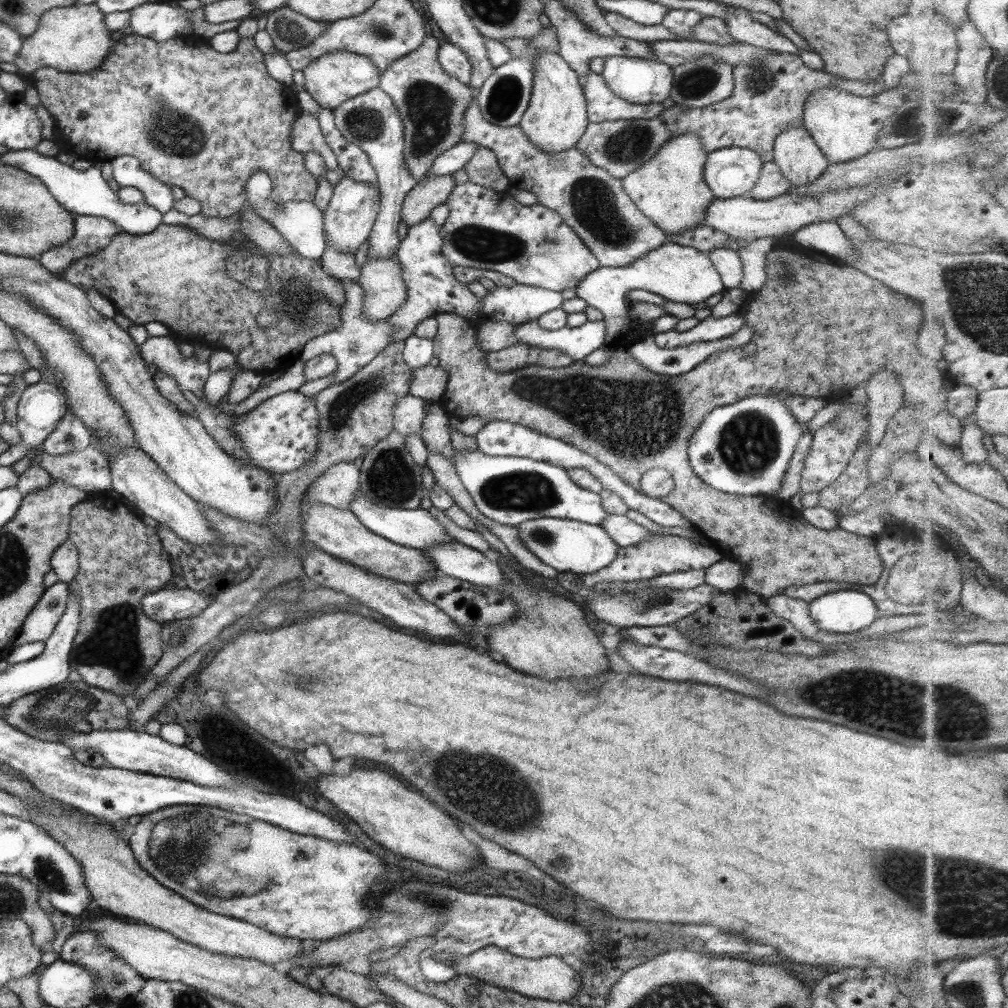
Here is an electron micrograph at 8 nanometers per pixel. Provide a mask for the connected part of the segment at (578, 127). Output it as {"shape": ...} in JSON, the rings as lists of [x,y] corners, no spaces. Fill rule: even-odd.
{"shape":[[[539,51],[533,58],[532,85],[527,108],[518,122],[533,145],[544,153],[570,149],[589,124],[577,73],[557,53]]]}

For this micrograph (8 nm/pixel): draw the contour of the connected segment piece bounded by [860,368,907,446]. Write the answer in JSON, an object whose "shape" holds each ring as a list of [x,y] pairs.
{"shape":[[[888,368],[875,371],[860,387],[867,395],[865,409],[868,414],[868,443],[876,446],[883,438],[893,413],[905,410],[905,391],[902,390],[898,376]]]}

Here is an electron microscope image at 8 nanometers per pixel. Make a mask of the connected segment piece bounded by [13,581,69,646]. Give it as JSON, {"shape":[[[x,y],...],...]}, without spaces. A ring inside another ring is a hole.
{"shape":[[[57,581],[47,587],[29,614],[32,616],[31,620],[23,620],[21,632],[13,644],[19,646],[28,642],[46,641],[65,610],[68,596],[69,588],[66,582]]]}

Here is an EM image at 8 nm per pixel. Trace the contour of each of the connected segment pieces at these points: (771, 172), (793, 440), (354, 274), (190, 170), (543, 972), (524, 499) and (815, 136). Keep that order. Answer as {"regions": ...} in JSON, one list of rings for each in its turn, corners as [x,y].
{"regions":[[[[771,160],[762,164],[759,178],[747,192],[753,200],[764,201],[785,194],[791,187],[788,180],[780,173],[779,167]]],[[[751,396],[718,406],[704,415],[688,439],[688,461],[707,485],[727,494],[757,496],[778,494],[783,477],[801,436],[798,420],[775,396]]],[[[329,243],[325,244],[325,248],[321,253],[321,268],[327,276],[331,276],[333,280],[337,281],[343,288],[345,288],[345,281],[357,281],[359,279],[359,268],[355,266],[354,253],[344,253],[336,251]]],[[[132,33],[114,42],[110,53],[107,55],[107,59],[103,61],[103,65],[99,69],[92,70],[91,72],[62,73],[51,68],[39,68],[34,70],[33,73],[29,73],[26,79],[38,93],[38,104],[47,110],[55,121],[56,129],[59,131],[57,137],[62,140],[60,149],[63,151],[72,151],[79,159],[89,162],[99,160],[101,163],[105,163],[119,156],[134,156],[139,161],[140,167],[151,176],[154,176],[159,182],[177,186],[177,188],[183,190],[185,196],[199,201],[201,205],[200,213],[203,216],[224,219],[231,215],[238,216],[245,209],[254,212],[247,204],[243,185],[247,178],[255,170],[259,170],[261,166],[263,166],[261,170],[269,175],[272,182],[270,199],[276,205],[282,205],[290,200],[313,200],[316,186],[315,178],[304,167],[303,155],[295,152],[290,147],[290,126],[294,123],[297,116],[301,114],[302,110],[298,107],[295,92],[289,86],[284,86],[267,74],[266,67],[263,64],[263,55],[255,48],[253,37],[240,38],[233,52],[219,54],[219,52],[215,52],[208,45],[208,41],[205,38],[195,36],[195,34],[185,36],[184,38],[170,38],[165,42],[157,42]]],[[[487,945],[465,956],[455,955],[451,958],[447,951],[439,951],[432,957],[437,962],[450,964],[455,975],[471,976],[484,983],[499,986],[529,998],[551,1002],[572,1002],[579,992],[579,974],[563,962],[560,957],[553,955],[532,959],[523,958],[496,946]]],[[[477,449],[474,451],[453,450],[450,460],[452,460],[451,463],[455,467],[455,472],[477,510],[489,520],[493,520],[493,522],[516,526],[520,522],[531,518],[549,517],[600,526],[607,518],[608,513],[603,509],[604,506],[599,501],[599,495],[579,488],[579,486],[571,482],[566,469],[553,466],[548,462],[529,460],[518,456],[487,456]]],[[[833,85],[812,90],[803,103],[802,126],[807,129],[814,143],[825,155],[828,164],[847,162],[863,156],[876,144],[879,127],[894,110],[908,100],[927,96],[927,92],[917,92],[906,86],[885,89],[873,96],[860,97],[842,91]]]]}

